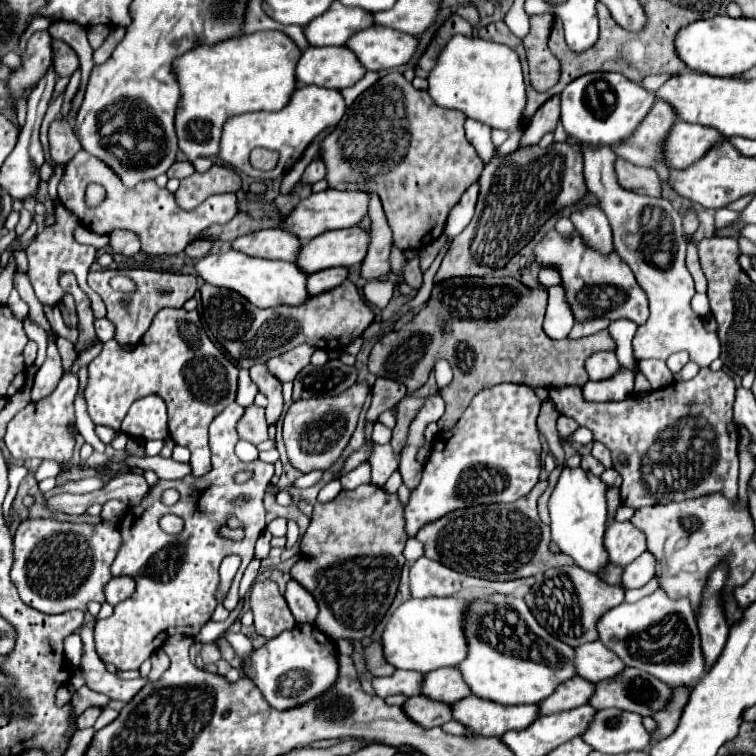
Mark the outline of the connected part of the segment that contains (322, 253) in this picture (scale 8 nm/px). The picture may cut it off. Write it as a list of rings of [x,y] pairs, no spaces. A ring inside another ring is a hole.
[[[361,226],[331,230],[303,244],[297,266],[313,274],[333,266],[361,266],[369,250],[369,232]]]

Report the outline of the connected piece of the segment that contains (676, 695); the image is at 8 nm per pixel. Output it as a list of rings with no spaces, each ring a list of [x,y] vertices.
[[[673,688],[673,698],[669,702],[669,706],[665,706],[661,712],[653,714],[653,718],[657,720],[659,724],[659,730],[657,730],[657,740],[659,738],[665,738],[669,736],[669,732],[673,732],[677,728],[677,722],[679,722],[679,716],[681,716],[681,710],[687,702],[687,690],[685,688]]]

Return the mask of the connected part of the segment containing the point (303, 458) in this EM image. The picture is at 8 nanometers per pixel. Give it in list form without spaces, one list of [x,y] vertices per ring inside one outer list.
[[[357,382],[345,392],[337,394],[335,398],[309,398],[291,404],[283,422],[283,440],[287,446],[287,456],[297,470],[301,472],[311,472],[319,468],[327,470],[339,460],[355,432],[357,418],[367,398],[367,392],[369,386],[365,382]]]

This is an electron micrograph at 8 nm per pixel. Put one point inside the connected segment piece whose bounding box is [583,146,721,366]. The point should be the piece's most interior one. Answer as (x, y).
(647, 234)

